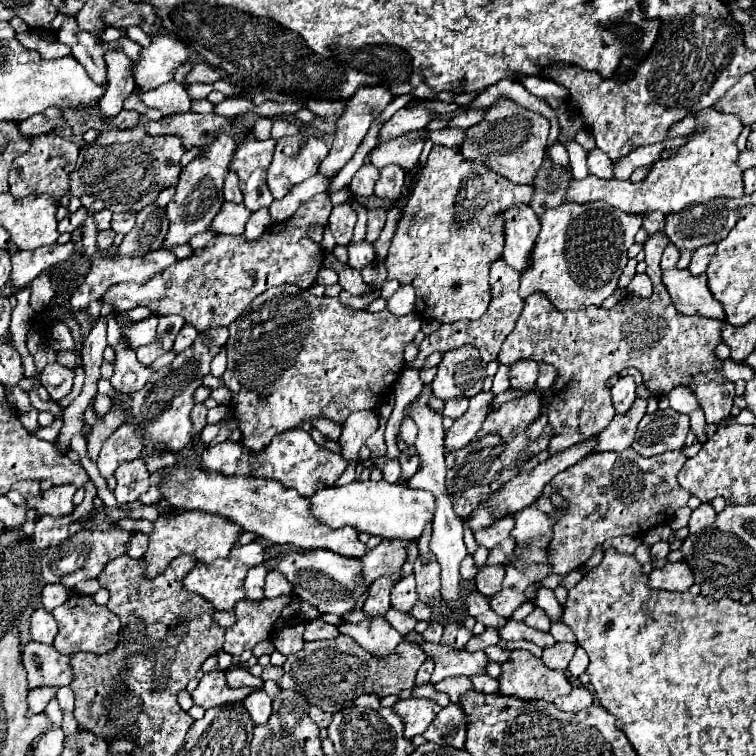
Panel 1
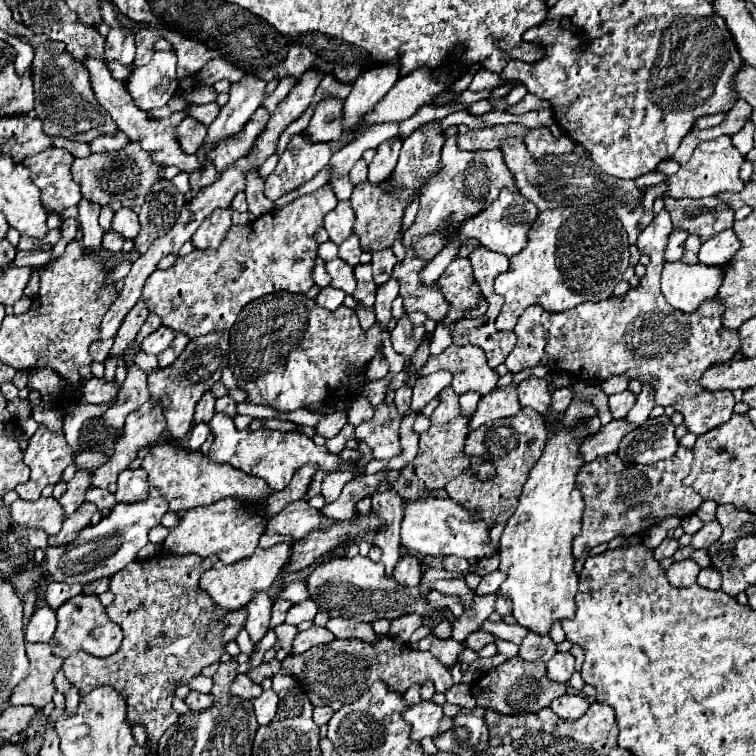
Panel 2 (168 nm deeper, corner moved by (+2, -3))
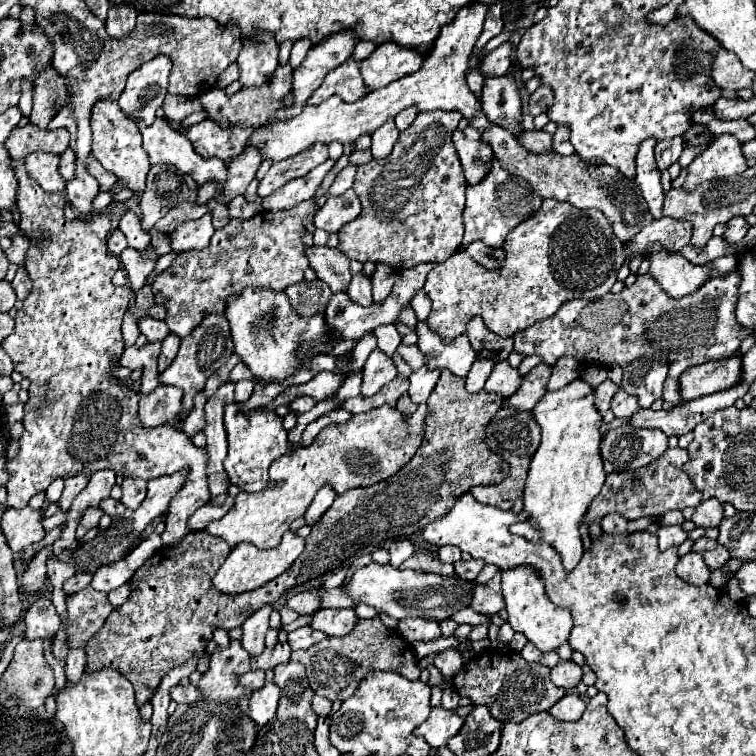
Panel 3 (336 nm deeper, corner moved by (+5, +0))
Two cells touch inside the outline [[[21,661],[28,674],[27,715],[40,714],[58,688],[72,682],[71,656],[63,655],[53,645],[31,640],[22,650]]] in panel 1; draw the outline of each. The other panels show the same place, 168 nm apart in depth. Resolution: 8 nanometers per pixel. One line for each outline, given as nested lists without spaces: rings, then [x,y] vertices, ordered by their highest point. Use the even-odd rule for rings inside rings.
[[[29,641],[21,654],[21,661],[28,674],[28,687],[35,689],[37,687],[62,687],[69,686],[73,680],[73,669],[71,667],[71,656],[63,655],[53,645],[45,645],[36,641]]]
[[[45,686],[29,689],[27,694],[27,715],[40,714],[46,709],[51,699],[54,699],[58,688]]]

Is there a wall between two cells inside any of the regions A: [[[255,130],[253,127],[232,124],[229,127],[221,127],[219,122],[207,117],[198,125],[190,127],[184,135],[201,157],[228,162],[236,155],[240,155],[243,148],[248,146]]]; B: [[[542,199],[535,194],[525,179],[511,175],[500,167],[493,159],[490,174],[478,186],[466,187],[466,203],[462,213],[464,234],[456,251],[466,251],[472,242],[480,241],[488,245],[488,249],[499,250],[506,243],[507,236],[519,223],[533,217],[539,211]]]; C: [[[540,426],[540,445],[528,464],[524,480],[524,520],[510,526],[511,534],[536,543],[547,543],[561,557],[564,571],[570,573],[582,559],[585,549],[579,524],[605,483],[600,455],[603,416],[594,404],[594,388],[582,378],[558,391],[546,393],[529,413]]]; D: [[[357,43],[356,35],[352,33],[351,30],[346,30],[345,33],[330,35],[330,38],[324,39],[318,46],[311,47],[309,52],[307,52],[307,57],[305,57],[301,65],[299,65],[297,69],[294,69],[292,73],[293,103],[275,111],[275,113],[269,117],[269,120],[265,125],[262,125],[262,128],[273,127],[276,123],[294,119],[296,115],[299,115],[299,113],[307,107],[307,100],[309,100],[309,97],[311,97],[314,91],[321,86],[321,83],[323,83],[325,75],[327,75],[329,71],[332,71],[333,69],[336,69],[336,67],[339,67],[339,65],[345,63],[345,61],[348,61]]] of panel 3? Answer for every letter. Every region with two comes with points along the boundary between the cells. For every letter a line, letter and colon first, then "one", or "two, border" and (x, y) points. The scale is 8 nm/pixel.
A: one
B: one
C: one
D: one

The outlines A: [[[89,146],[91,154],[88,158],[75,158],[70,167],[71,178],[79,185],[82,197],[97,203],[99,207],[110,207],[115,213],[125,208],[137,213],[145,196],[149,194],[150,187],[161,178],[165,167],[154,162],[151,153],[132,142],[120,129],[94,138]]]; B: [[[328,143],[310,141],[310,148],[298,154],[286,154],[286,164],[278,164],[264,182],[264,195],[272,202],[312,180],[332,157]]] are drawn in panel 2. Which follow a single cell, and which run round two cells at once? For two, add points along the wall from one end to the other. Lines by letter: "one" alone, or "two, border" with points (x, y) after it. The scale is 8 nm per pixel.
A: two, border (131, 141), (118, 150), (91, 153)
B: one

